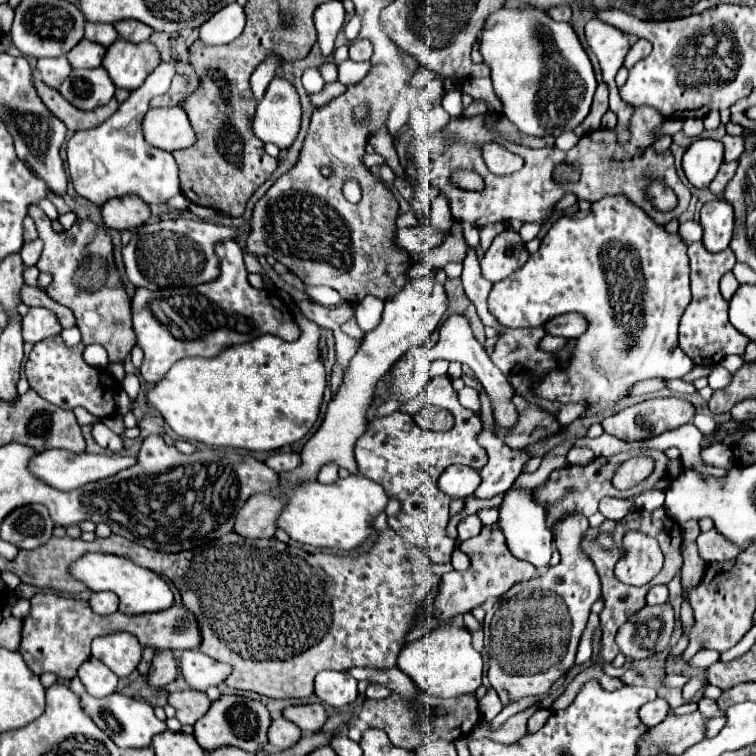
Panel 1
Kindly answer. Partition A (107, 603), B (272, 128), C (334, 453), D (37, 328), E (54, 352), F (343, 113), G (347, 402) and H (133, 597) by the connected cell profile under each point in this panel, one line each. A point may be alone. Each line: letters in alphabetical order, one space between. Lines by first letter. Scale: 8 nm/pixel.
A
B
C G
D
E
F
H

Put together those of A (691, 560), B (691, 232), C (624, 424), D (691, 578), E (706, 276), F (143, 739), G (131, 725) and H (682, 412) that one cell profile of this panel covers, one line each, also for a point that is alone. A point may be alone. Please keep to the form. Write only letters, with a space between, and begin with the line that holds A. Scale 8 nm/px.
A D
B
C H
E
F G

